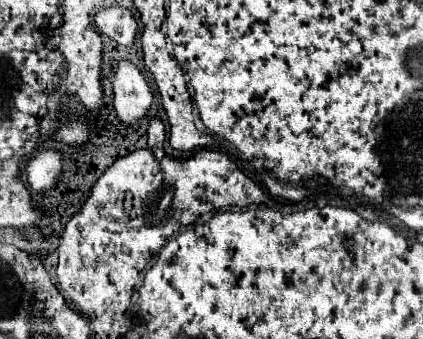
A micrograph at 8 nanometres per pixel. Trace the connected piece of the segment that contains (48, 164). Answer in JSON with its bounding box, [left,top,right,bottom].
[27,151,61,193]

